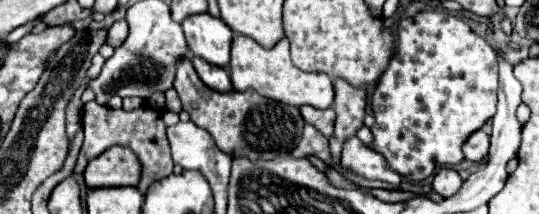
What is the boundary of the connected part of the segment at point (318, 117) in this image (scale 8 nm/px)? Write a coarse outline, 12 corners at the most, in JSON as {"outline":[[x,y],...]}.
{"outline":[[302,105],[302,117],[326,137],[334,131],[332,107]]}

